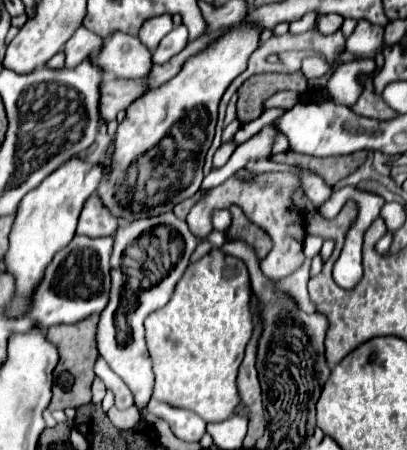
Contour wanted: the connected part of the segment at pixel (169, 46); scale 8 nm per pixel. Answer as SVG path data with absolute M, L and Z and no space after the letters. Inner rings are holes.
M180 24L168 36L164 36L162 42L158 44L154 52L154 64L164 64L172 56L176 56L186 46L186 42L188 42L188 30L184 24Z

